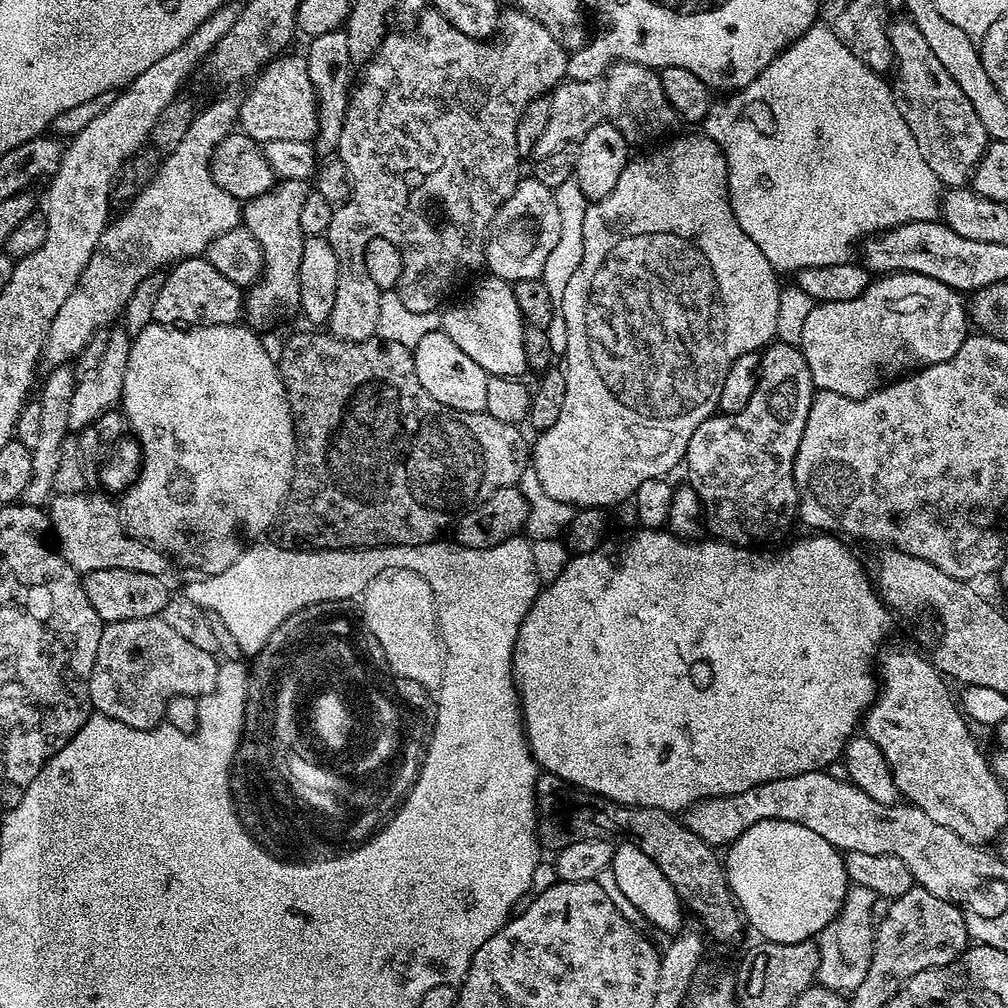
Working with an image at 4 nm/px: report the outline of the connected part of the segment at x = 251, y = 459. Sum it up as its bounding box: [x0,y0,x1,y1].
[122,323,296,576]

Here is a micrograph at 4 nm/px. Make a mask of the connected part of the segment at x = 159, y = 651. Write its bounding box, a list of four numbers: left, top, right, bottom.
[90,616,220,729]

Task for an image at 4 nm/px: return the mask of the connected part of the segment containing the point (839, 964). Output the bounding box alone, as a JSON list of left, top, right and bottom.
[816,884,878,994]

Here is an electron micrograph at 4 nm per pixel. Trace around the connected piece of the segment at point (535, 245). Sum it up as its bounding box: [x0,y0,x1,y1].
[483,179,562,282]

